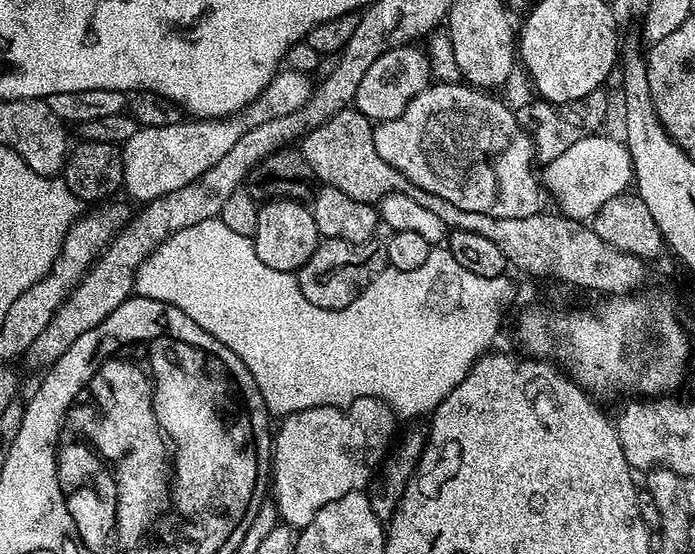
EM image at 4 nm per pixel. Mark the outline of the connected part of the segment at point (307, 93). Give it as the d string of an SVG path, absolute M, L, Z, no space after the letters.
M277 71L271 82L256 95L256 99L235 116L222 116L219 120L184 118L174 126L137 127L134 138L122 146L123 191L128 191L139 202L147 202L162 198L162 194L182 190L182 186L190 186L198 174L206 174L214 162L218 162L238 143L242 134L254 130L254 126L262 126L262 122L270 122L270 118L282 118L282 114L294 114L294 110L306 106L312 96L313 82L300 72L284 71Z

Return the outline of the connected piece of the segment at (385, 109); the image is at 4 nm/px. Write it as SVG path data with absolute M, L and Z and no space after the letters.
M405 46L386 50L386 54L382 54L378 58L378 62L374 62L374 66L370 66L370 70L366 70L362 82L358 82L354 107L367 120L373 122L393 120L406 110L406 106L410 106L410 102L415 96L422 94L432 79L432 66L428 53L423 47Z

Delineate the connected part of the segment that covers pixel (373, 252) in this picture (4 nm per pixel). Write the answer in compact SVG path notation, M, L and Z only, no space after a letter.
M321 239L320 245L310 254L310 258L295 273L298 286L306 298L319 308L345 308L354 302L372 284L372 279L379 276L388 267L388 255L384 244L378 242L351 244L341 240Z

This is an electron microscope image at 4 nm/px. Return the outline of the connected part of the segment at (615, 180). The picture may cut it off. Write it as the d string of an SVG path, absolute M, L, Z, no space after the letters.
M604 135L587 136L581 141L574 143L573 146L570 146L558 158L547 161L545 165L546 174L543 173L542 176L545 189L560 200L562 206L560 208L561 213L572 220L589 221L602 208L604 203L627 191L633 183L633 164L627 145L621 139L617 138L616 140Z

